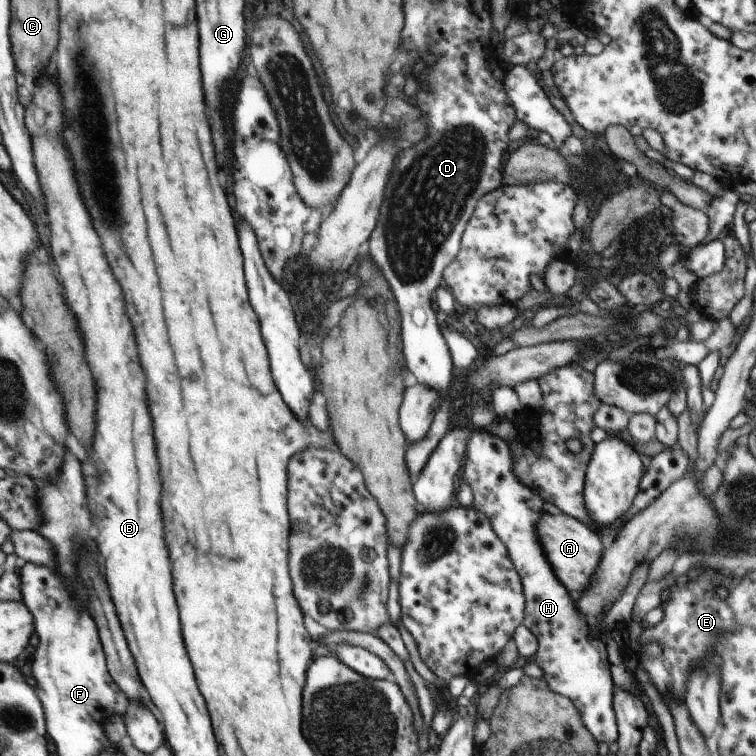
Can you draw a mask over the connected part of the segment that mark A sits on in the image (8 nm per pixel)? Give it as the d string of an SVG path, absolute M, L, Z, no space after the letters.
M545 503L537 531L547 562L554 568L559 582L574 596L587 590L587 584L591 582L595 566L599 566L599 558L603 554L603 546L594 529L579 522L579 519L571 518L571 515L563 514L556 506Z

